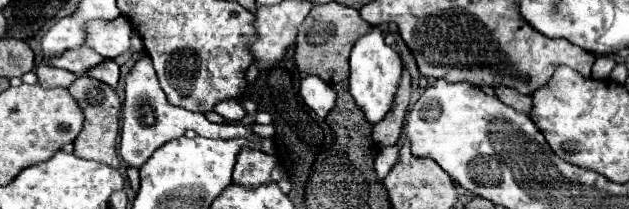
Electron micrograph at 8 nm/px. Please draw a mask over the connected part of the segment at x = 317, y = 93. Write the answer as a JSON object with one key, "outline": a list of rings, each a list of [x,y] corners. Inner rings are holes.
{"outline":[[[304,77],[300,83],[300,95],[304,103],[316,111],[318,117],[326,117],[326,113],[334,107],[336,103],[336,91],[324,83],[320,77]]]}

